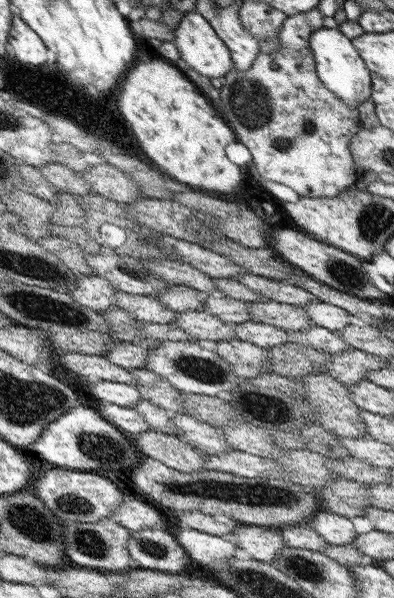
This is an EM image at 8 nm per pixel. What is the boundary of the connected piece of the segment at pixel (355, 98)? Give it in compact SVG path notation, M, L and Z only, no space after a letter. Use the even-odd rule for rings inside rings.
M316 29L310 39L309 50L313 55L315 62L315 71L318 80L324 84L338 99L341 99L346 105L349 105L354 111L356 106L370 97L370 79L371 75L362 59L358 57L354 46L350 41L335 29Z

